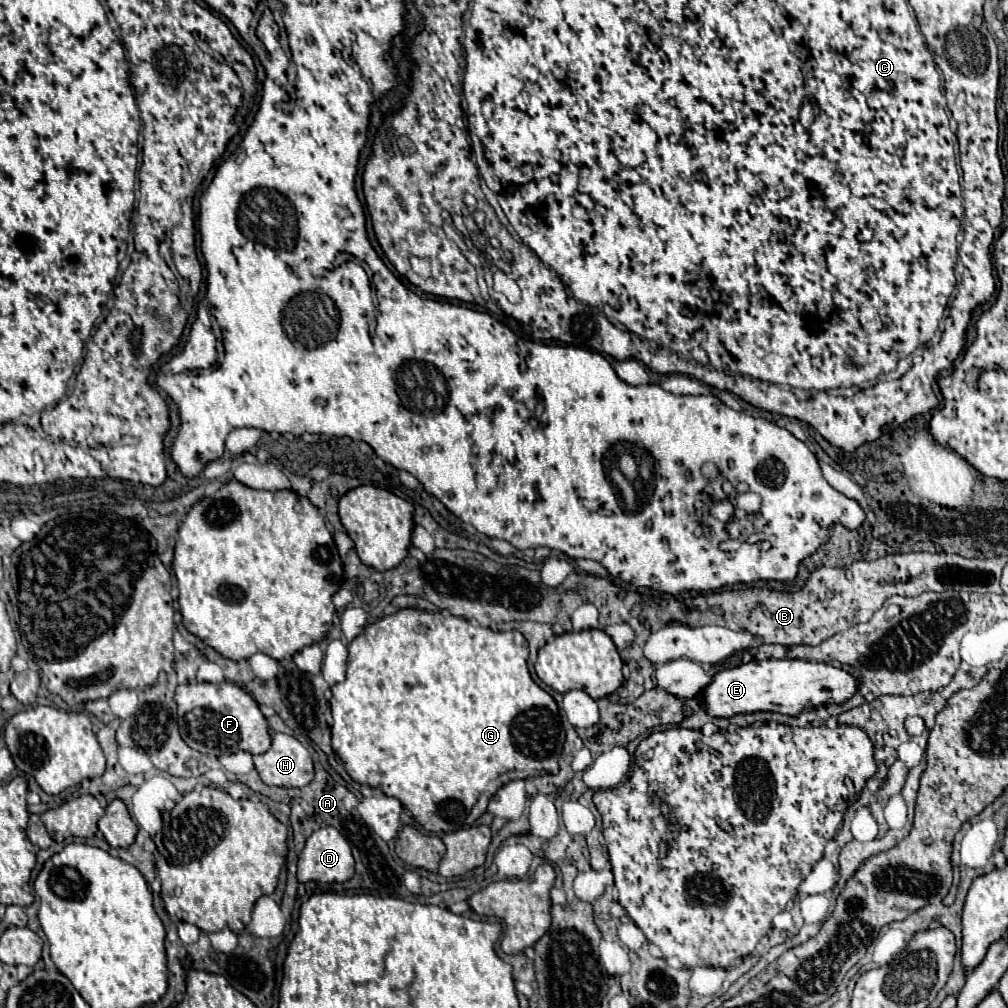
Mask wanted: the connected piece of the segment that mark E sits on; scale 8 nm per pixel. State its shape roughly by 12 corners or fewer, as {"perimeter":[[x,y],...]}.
{"perimeter":[[753,659],[705,689],[713,717],[797,717],[843,705],[857,677],[803,659]]}

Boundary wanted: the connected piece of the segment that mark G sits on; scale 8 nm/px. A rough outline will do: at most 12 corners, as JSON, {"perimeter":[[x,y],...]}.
{"perimeter":[[399,609],[349,645],[331,745],[431,833],[565,731],[521,633]]}

